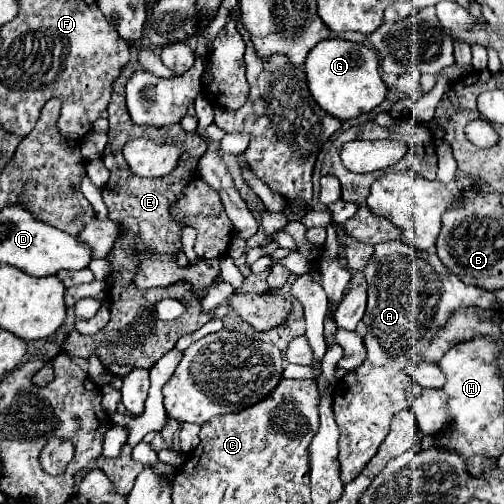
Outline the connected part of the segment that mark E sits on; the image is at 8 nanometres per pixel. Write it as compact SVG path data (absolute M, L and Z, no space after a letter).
M129 65L127 69L123 69L119 81L115 83L113 97L111 97L111 103L107 107L107 113L109 113L109 133L107 133L109 141L107 141L105 151L103 151L103 163L111 171L111 177L101 187L101 197L103 197L103 203L109 209L109 217L113 221L119 221L119 223L125 225L123 239L119 239L119 245L115 245L115 249L109 253L111 273L107 277L107 297L111 301L111 309L109 309L111 319L95 335L81 335L79 331L71 331L69 337L61 345L61 353L69 355L69 357L89 359L91 355L97 355L101 359L105 371L111 373L111 375L117 375L117 377L125 377L127 373L131 373L131 369L137 369L137 367L151 369L167 351L171 351L175 347L175 343L183 335L195 333L199 327L203 327L207 321L213 319L213 311L205 313L201 309L201 301L195 299L193 293L185 293L183 297L179 297L179 301L185 303L185 307L187 307L185 313L181 313L177 319L167 321L167 323L159 321L155 317L155 311L153 311L155 303L147 301L145 291L139 291L133 285L135 273L139 269L139 257L141 255L163 253L163 255L177 257L177 253L183 251L181 231L183 231L185 223L177 221L171 215L171 207L173 207L173 203L177 203L183 197L183 189L185 189L187 181L197 171L197 159L191 155L193 153L191 149L185 151L183 161L179 163L179 169L175 169L175 173L169 173L167 177L143 179L143 177L135 177L135 173L131 173L127 169L127 163L123 161L121 149L131 137L143 137L143 133L151 133L151 137L171 137L171 135L165 135L161 127L135 125L131 121L131 117L127 113L127 107L125 107L125 83L129 81L129 77L133 73L135 73L135 69Z

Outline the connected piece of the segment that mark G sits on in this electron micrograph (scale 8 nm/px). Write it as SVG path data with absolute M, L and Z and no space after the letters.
M327 39L315 45L305 61L307 85L313 99L333 117L347 121L363 113L369 113L383 103L387 87L379 73L379 59L375 49L363 43L351 43L343 39Z

